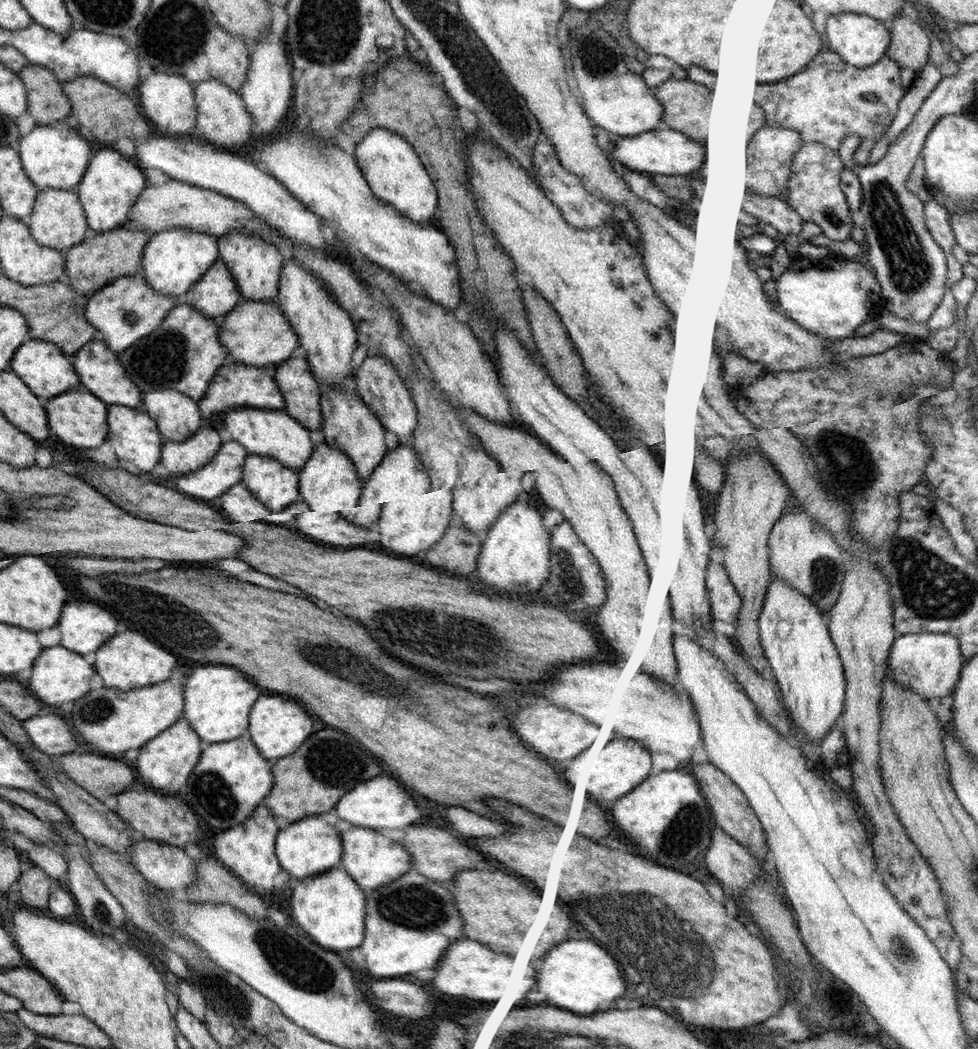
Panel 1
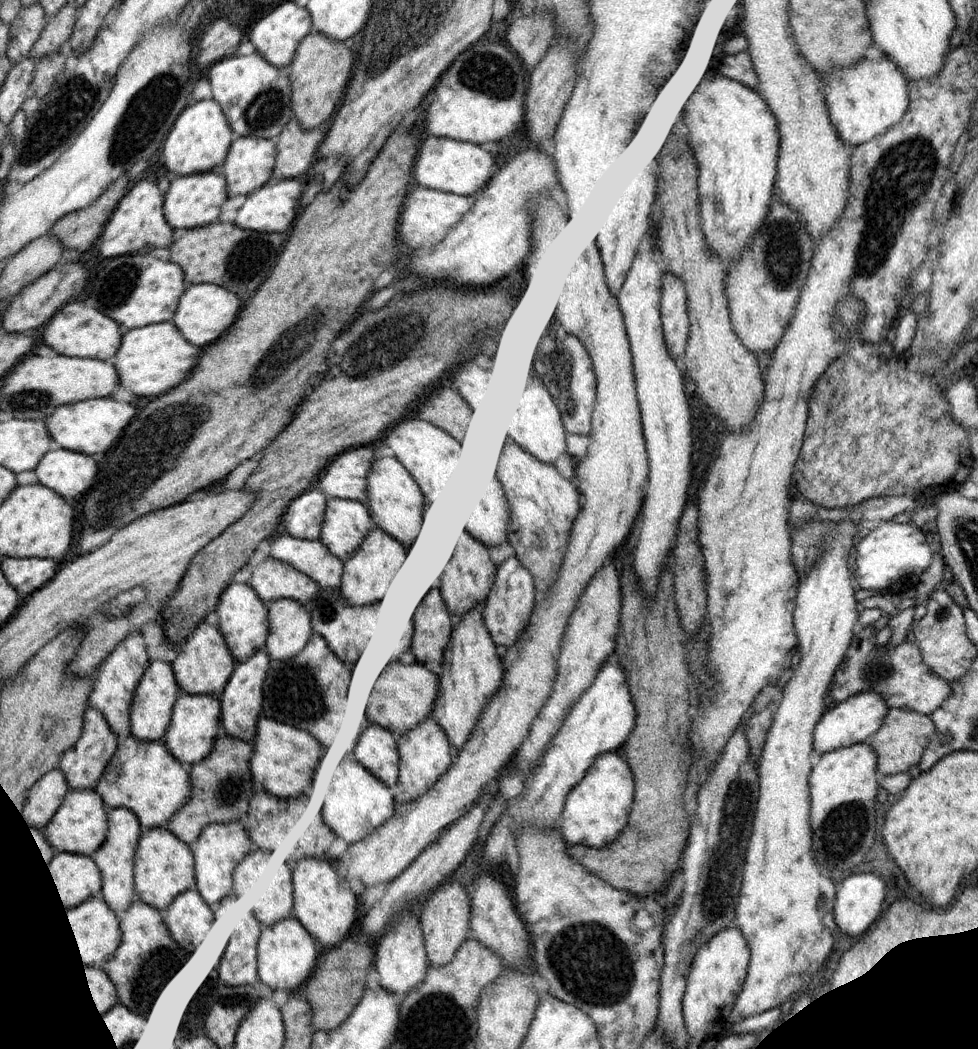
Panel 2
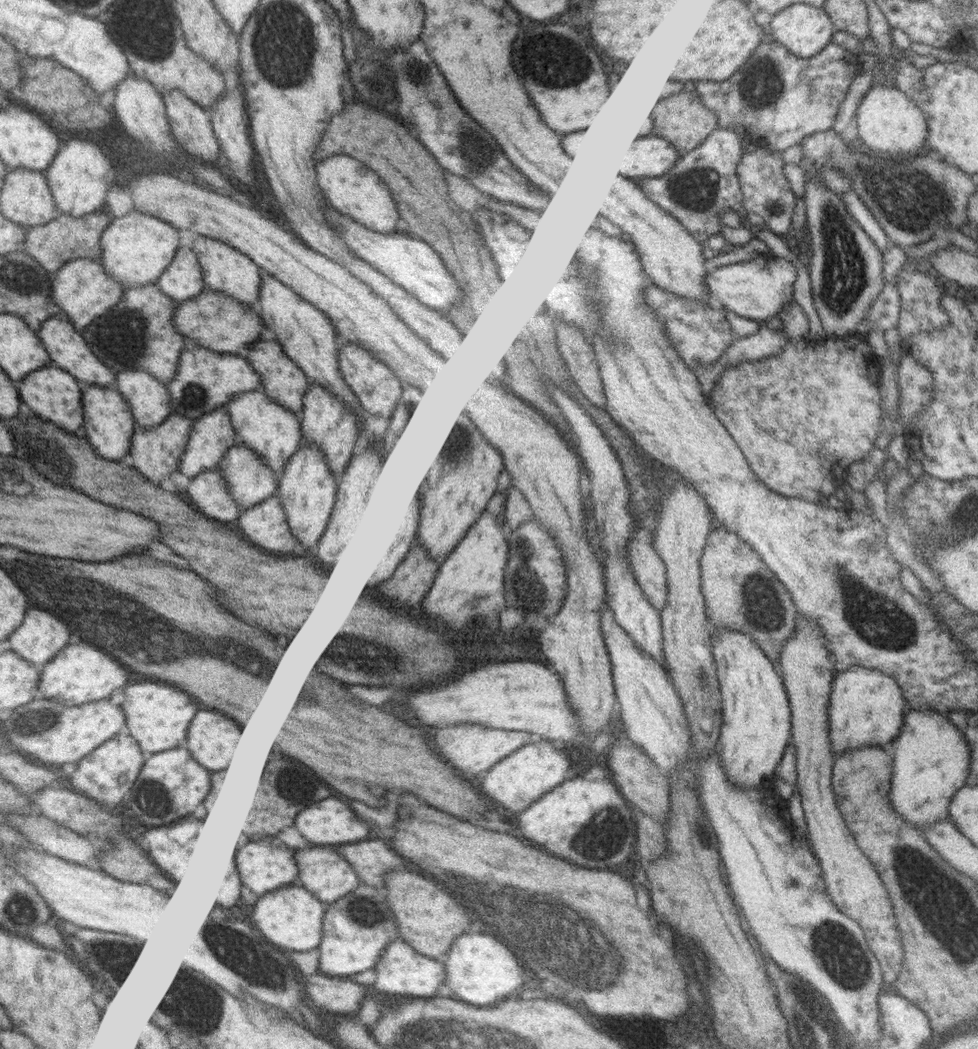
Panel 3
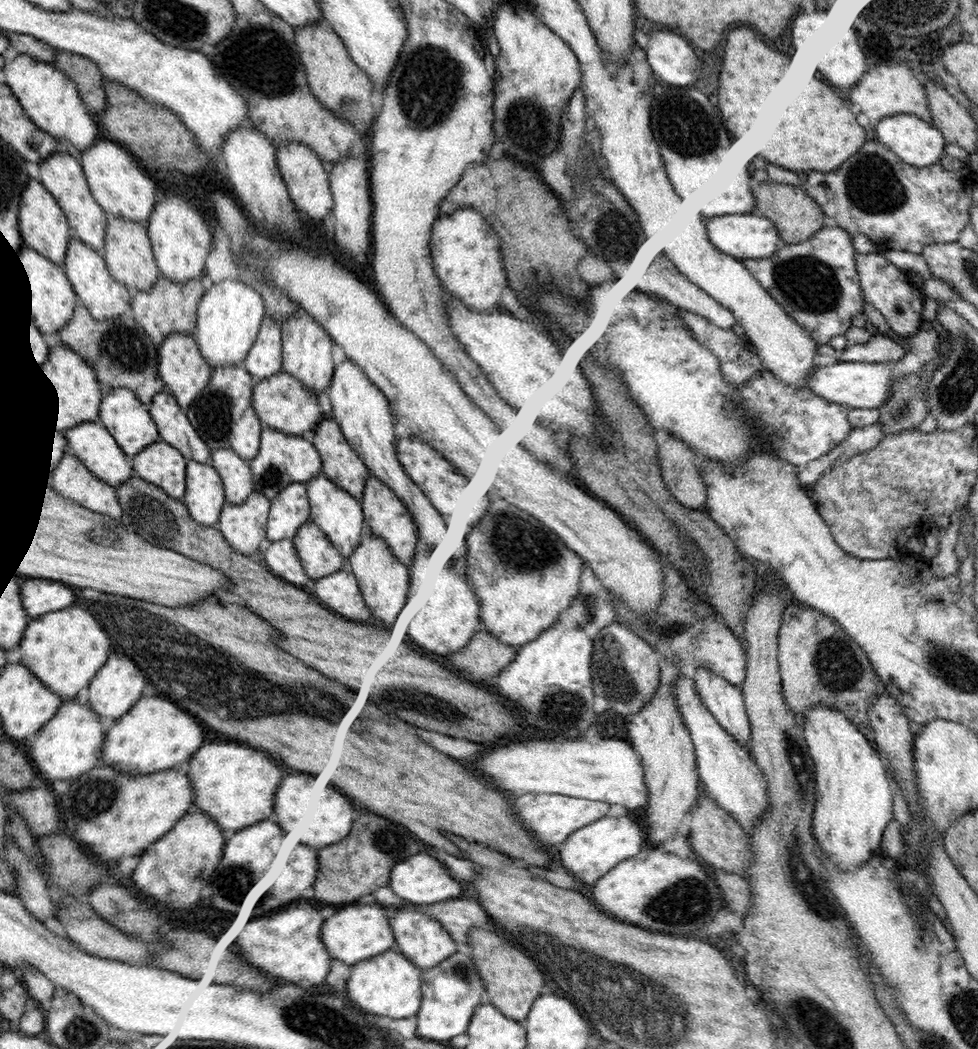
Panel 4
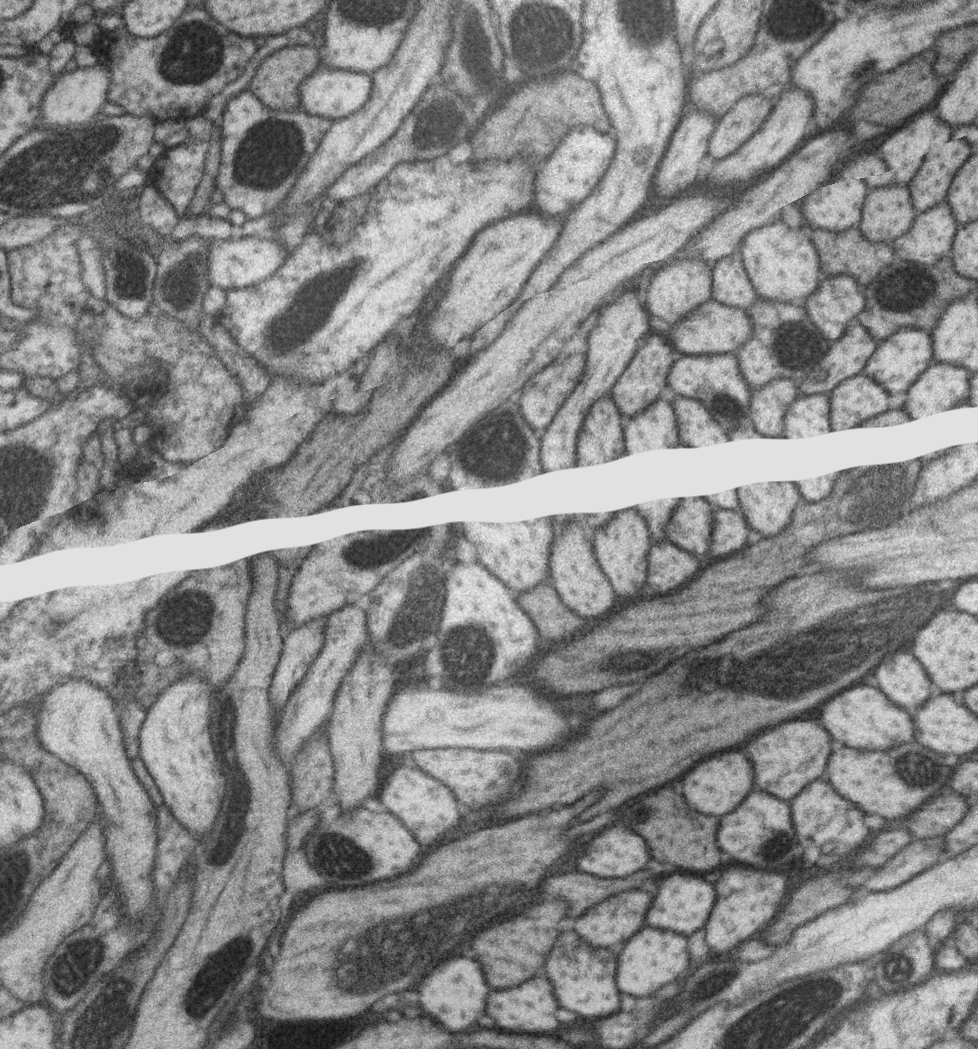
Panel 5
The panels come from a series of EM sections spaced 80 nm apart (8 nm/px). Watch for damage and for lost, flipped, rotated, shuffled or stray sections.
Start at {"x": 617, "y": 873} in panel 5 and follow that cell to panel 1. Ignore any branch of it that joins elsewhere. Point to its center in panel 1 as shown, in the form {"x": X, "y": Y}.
{"x": 383, "y": 804}

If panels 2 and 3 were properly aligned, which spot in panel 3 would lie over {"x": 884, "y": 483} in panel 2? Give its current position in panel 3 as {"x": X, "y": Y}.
{"x": 790, "y": 368}

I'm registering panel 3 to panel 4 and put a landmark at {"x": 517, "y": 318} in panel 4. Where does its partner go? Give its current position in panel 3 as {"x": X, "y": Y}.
{"x": 411, "y": 240}

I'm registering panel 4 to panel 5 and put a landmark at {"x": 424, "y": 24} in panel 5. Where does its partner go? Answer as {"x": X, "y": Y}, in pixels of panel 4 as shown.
{"x": 635, "y": 144}

